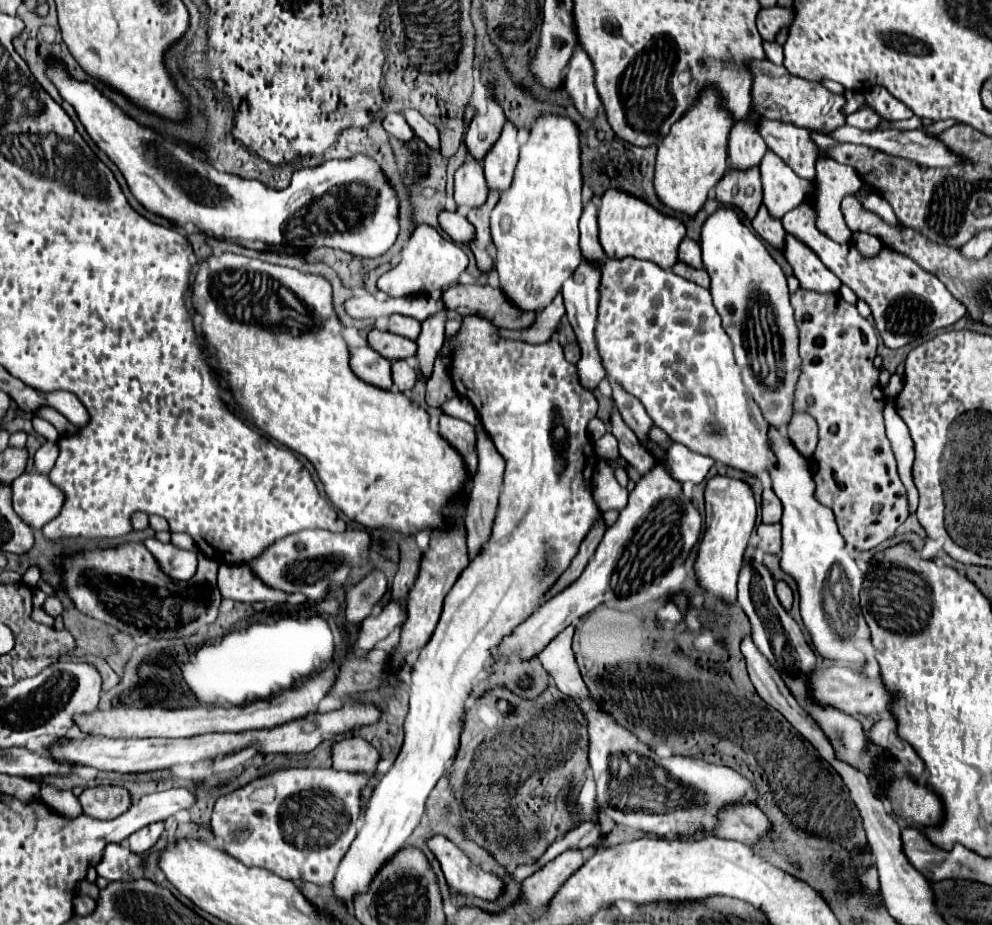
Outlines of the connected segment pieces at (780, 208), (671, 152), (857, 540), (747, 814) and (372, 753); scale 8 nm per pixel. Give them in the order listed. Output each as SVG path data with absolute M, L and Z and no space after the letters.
M766 152L760 164L762 178L762 204L768 208L772 218L782 218L792 208L800 206L812 196L812 182L798 178L792 168L784 166L780 158Z
M702 90L698 104L692 106L692 110L684 114L682 122L676 122L670 134L658 144L654 190L666 208L690 218L696 216L696 212L704 206L708 192L728 170L726 146L730 128L732 116L720 108L718 94L714 90Z
M798 290L796 294L792 294L792 306L794 306L794 318L800 330L800 358L802 358L802 374L800 374L800 382L796 388L796 412L808 412L816 418L818 426L820 426L820 442L818 448L814 452L814 466L812 466L812 474L814 474L814 482L816 482L816 500L824 506L828 506L834 516L836 516L836 524L840 534L844 536L846 544L856 548L856 550L872 550L878 544L882 544L884 540L892 538L896 528L908 518L908 500L906 500L906 490L896 474L896 460L890 448L890 442L886 438L886 430L884 430L884 420L880 418L880 410L884 406L884 396L876 396L874 390L878 390L878 370L874 368L874 358L876 358L876 346L878 346L878 336L874 326L862 318L856 310L856 306L848 304L846 300L840 298L840 294L812 294L810 290Z
M726 806L720 812L720 830L714 830L712 836L732 838L754 846L770 828L770 820L756 806Z
M344 738L332 746L332 768L336 770L376 770L380 754L364 738Z

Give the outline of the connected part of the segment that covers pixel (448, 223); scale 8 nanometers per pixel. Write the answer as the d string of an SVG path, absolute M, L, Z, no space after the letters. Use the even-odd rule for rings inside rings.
M442 210L438 214L438 224L458 244L466 244L468 240L472 240L472 224L466 220L462 212Z

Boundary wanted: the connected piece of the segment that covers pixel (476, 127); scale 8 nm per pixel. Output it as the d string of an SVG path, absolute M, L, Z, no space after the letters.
M488 90L488 112L484 116L474 116L470 122L466 136L464 136L464 146L470 158L482 162L486 154L492 150L492 146L498 142L502 126L506 122L502 108L492 100L490 90Z

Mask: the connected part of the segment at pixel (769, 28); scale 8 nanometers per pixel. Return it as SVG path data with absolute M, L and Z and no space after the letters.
M778 6L762 8L756 18L758 32L760 32L762 40L766 40L766 42L774 42L778 30L782 26L790 26L790 24L792 24L792 10L778 8Z

